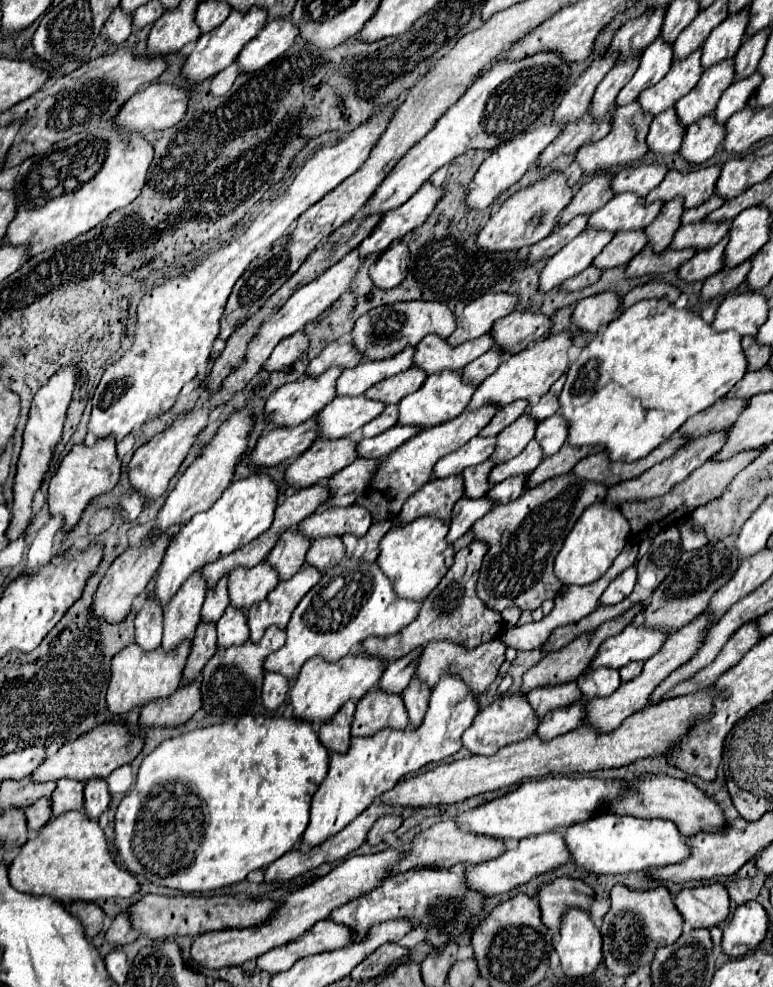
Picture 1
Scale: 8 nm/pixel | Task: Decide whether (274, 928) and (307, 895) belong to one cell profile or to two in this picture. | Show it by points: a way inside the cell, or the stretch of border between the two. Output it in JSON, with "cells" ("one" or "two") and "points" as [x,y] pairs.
{"cells":"one","points":[[289,906]]}

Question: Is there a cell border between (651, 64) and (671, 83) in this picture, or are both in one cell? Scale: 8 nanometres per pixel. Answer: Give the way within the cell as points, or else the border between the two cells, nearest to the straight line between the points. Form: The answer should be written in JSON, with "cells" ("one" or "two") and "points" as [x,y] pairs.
{"cells":"two","points":[[637,101],[638,96],[644,90],[655,86],[668,74],[673,63]]}

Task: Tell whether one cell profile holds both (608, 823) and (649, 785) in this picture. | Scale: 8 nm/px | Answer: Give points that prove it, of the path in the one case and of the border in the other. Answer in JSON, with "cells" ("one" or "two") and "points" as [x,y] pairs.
{"cells":"two","points":[[607,812],[632,815],[645,819],[672,820],[678,826],[678,830],[685,837],[690,838]]}

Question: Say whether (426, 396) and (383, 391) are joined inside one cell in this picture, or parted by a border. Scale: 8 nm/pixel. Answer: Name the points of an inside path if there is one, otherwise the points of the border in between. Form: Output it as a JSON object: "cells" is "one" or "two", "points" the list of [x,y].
{"cells":"two","points":[[398,405],[402,398],[419,390],[427,376]]}

